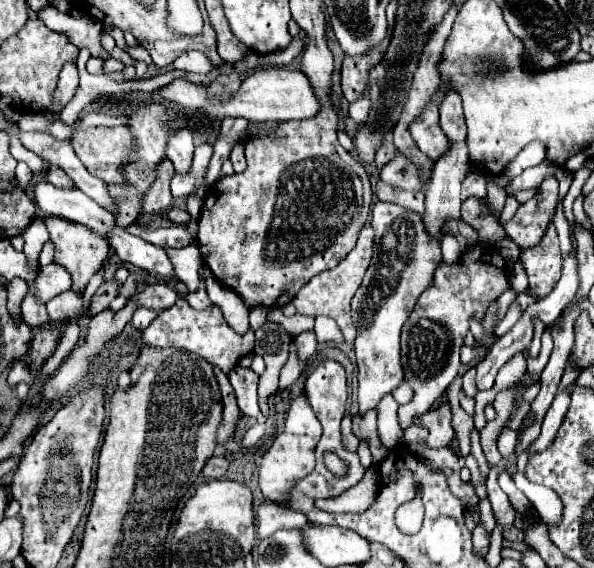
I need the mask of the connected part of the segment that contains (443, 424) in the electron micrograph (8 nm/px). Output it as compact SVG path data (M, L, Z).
M440 405L440 409L430 409L428 413L420 415L416 419L416 423L428 427L430 435L424 439L422 445L430 447L430 449L440 449L440 447L448 447L450 439L454 437L454 429L450 425L450 407L448 405Z

